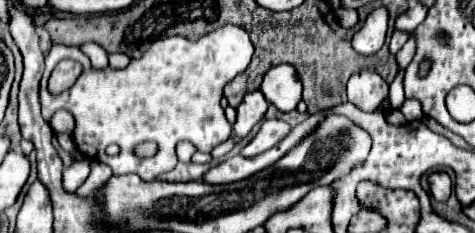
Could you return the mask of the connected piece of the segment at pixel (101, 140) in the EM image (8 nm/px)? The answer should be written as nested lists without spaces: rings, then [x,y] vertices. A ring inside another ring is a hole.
[[[226,24],[198,40],[186,40],[182,36],[156,40],[142,58],[132,60],[122,70],[110,66],[90,70],[90,60],[80,48],[54,44],[46,54],[46,70],[40,82],[42,116],[44,120],[50,120],[56,110],[70,110],[76,118],[74,140],[82,154],[108,164],[116,176],[138,174],[144,180],[154,180],[176,166],[174,148],[180,140],[188,140],[200,152],[208,154],[214,146],[230,138],[232,126],[220,106],[222,90],[228,80],[248,68],[252,52],[254,46],[248,32],[234,24]],[[64,58],[80,62],[82,74],[74,86],[54,96],[48,90],[48,78],[52,68]],[[148,140],[160,146],[158,154],[146,160],[136,158],[134,146]],[[110,144],[120,146],[116,156],[106,154]]]

